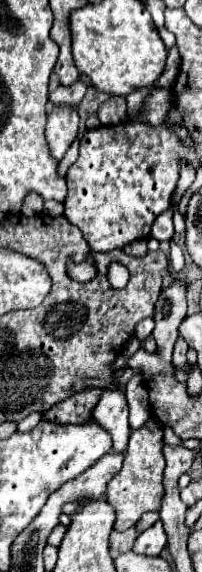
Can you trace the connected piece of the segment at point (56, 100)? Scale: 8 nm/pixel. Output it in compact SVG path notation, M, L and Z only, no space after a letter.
M83 80L75 82L69 88L59 86L55 92L49 94L49 104L51 106L79 106L79 102L85 96L85 90L87 90L87 84Z

